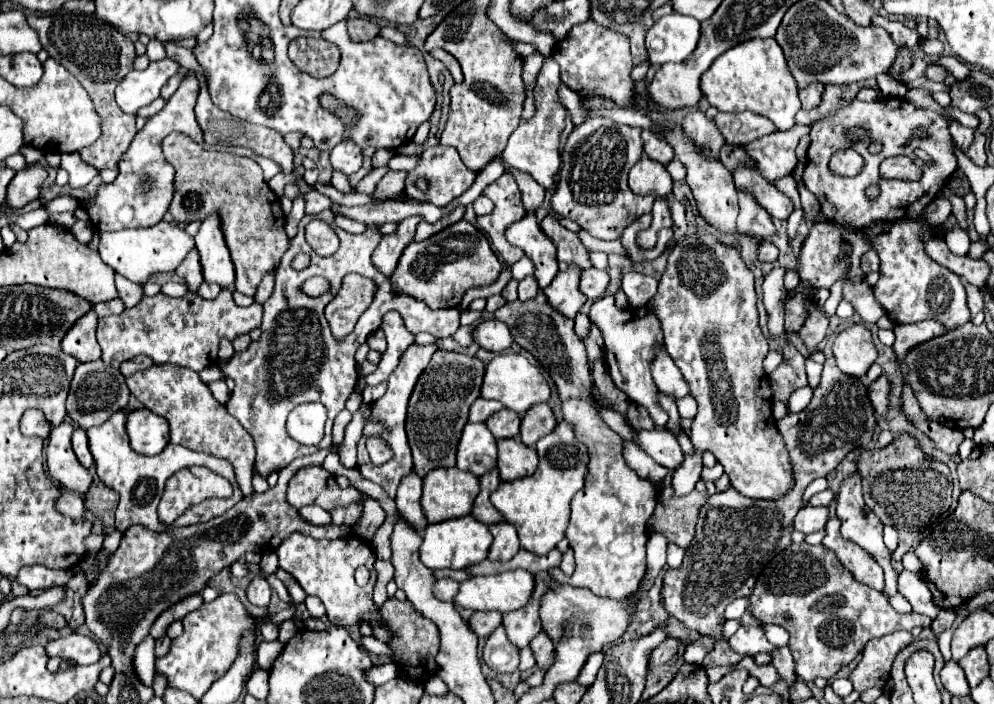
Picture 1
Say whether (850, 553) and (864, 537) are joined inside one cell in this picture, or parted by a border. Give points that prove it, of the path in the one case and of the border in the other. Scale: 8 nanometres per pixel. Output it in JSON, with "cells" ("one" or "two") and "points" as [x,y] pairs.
{"cells":"two","points":[[836,517],[840,520],[840,534],[842,538],[863,548],[882,567],[885,578],[883,592]]}

